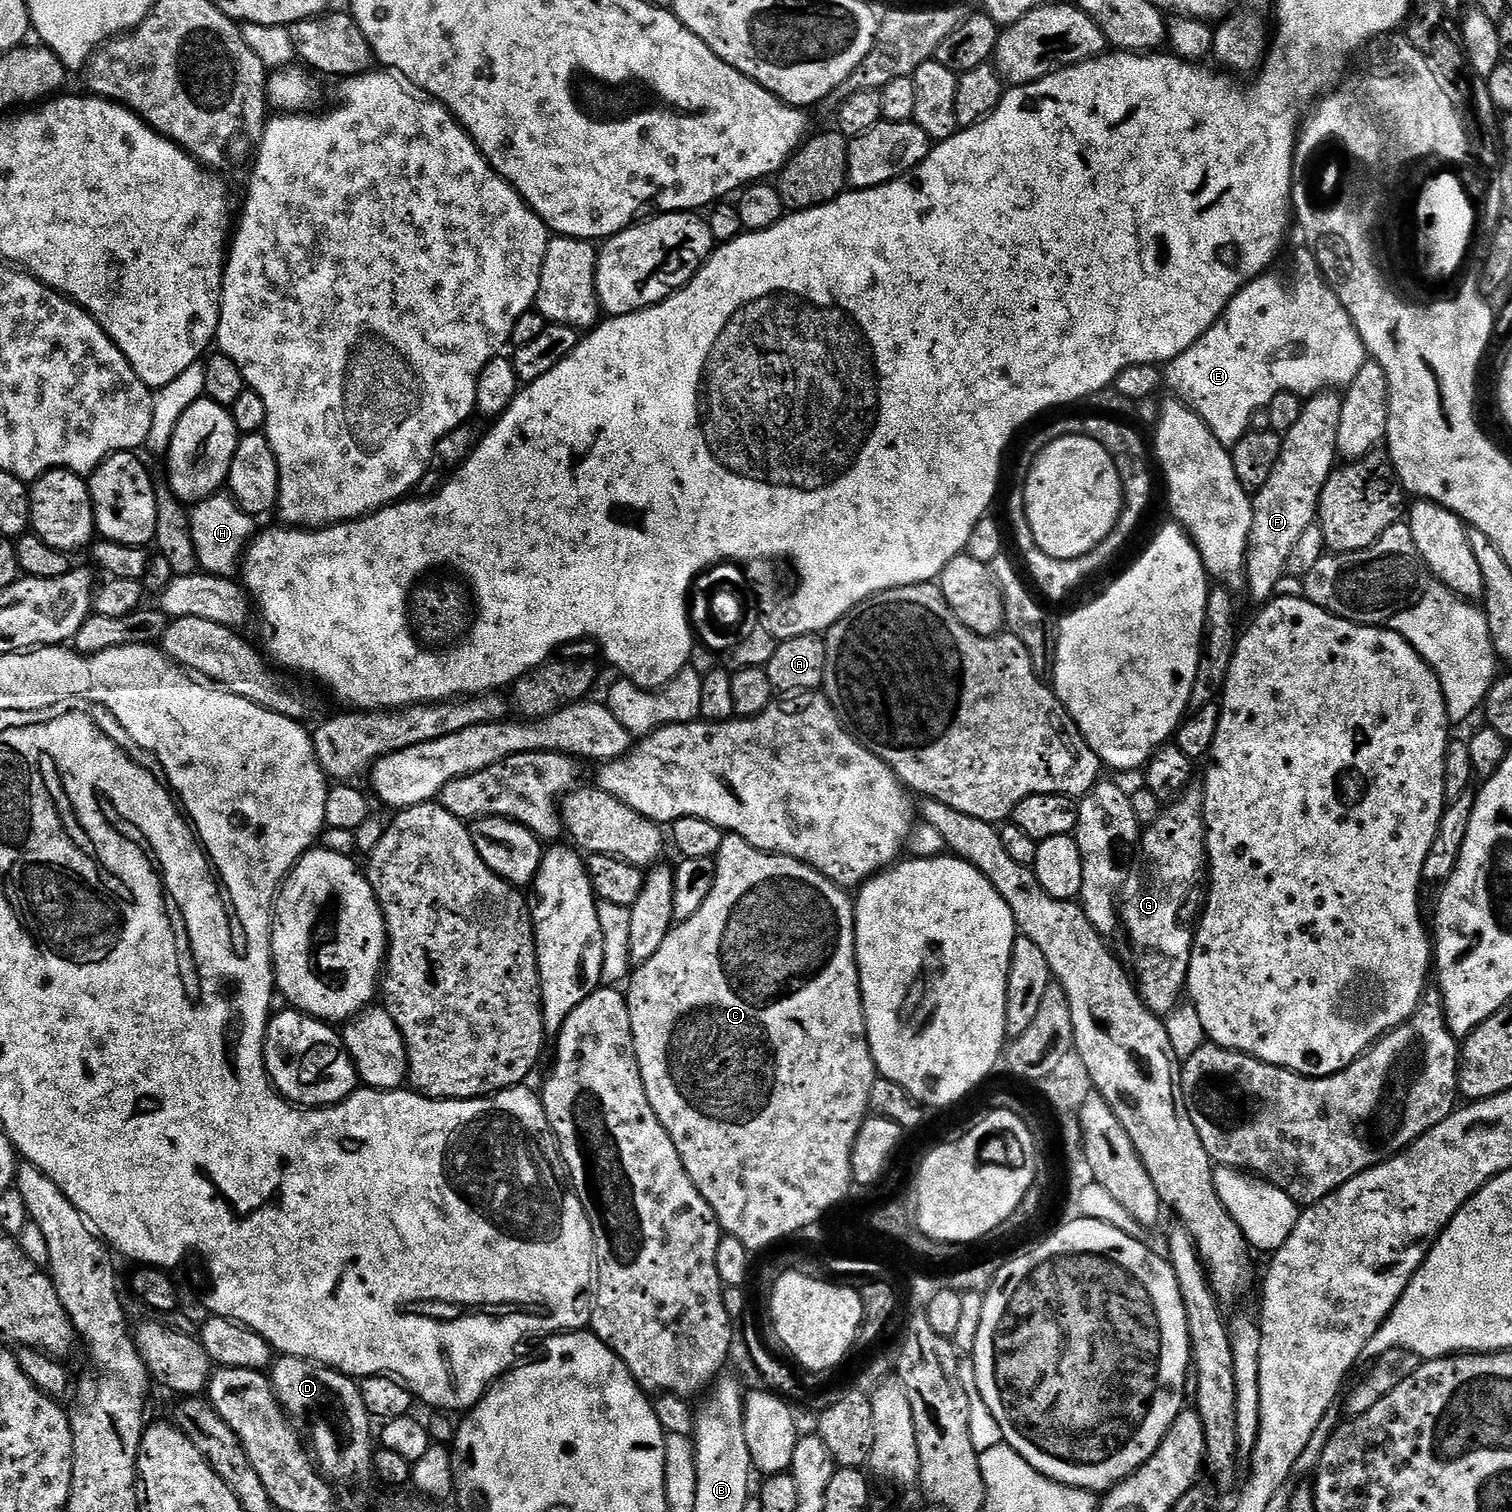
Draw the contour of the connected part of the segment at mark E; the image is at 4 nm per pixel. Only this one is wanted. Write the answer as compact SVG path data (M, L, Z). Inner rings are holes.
M1301 246L1296 252L1296 266L1292 270L1292 280L1288 280L1283 284L1278 277L1273 274L1265 274L1259 276L1257 280L1252 280L1245 288L1240 289L1238 295L1228 303L1226 310L1218 318L1218 322L1214 322L1212 329L1206 333L1198 342L1194 342L1194 346L1190 346L1190 350L1186 350L1182 354L1178 354L1178 358L1174 358L1166 365L1166 384L1173 388L1175 395L1179 397L1184 404L1196 412L1198 418L1202 420L1213 432L1214 437L1218 438L1218 442L1231 446L1240 441L1245 432L1249 431L1252 415L1255 412L1267 409L1271 400L1278 394L1283 392L1292 392L1301 398L1309 398L1316 393L1327 393L1329 390L1344 390L1349 384L1354 382L1354 378L1358 378L1358 370L1362 370L1362 366L1369 359L1367 350L1364 349L1362 338L1358 334L1358 330L1354 326L1352 316L1346 310L1346 306L1338 299L1335 292L1330 290L1327 280L1320 275L1320 267L1314 258L1312 249L1307 246Z

